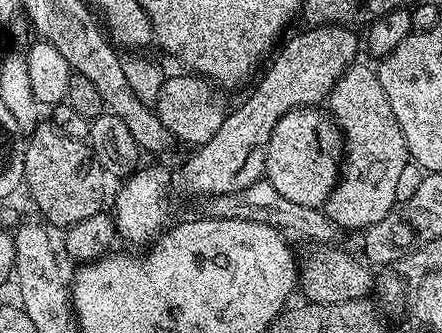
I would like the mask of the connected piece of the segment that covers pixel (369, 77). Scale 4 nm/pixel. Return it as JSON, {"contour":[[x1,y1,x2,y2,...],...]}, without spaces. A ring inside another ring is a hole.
{"contour":[[356,61,333,85,329,114,343,133,345,154,339,182,321,210,344,232,362,232,364,225,381,221,396,206,395,194,409,164,407,142,393,117,393,105,381,89,378,70]]}

